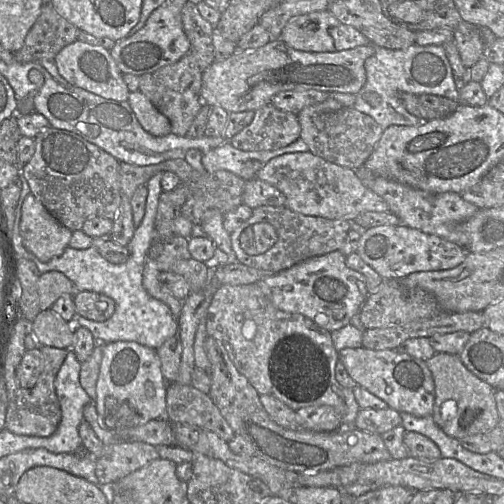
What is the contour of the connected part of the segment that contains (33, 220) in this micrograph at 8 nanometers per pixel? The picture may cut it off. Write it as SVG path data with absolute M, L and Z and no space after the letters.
M32 193L22 204L19 232L26 250L42 262L61 256L72 236Z

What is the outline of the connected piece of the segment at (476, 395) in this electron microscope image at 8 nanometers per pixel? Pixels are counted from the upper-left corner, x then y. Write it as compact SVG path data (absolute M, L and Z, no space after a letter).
M436 352L425 362L435 384L435 402L431 416L448 436L462 440L490 431L499 425L500 417L495 401L496 389L468 370L458 355Z

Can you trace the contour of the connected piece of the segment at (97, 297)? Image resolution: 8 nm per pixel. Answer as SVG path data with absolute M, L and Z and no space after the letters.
M76 291L73 295L76 314L96 322L109 319L114 313L114 301L92 291Z

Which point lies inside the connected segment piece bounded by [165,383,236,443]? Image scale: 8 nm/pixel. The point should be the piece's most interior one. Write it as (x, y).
(185, 404)

